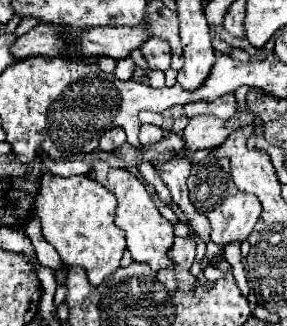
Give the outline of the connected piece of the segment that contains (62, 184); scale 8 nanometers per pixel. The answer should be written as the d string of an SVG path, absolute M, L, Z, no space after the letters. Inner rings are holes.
M44 172L40 178L34 214L42 222L42 234L56 248L66 266L82 266L86 270L92 286L118 270L126 250L124 232L114 224L114 208L116 196L90 178L60 178L50 172Z

